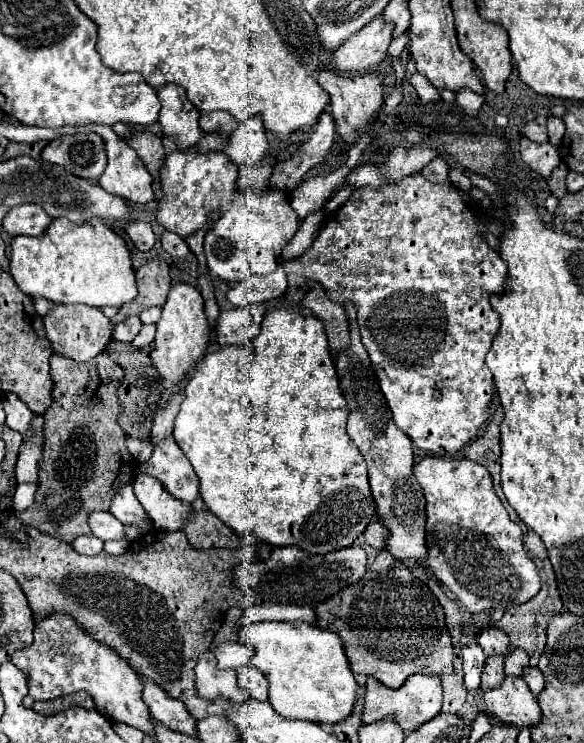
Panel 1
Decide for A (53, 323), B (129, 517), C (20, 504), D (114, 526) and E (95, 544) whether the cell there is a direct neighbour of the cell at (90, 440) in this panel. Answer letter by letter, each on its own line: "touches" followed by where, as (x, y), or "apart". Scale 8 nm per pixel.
A: touches (78, 361)
B: touches (115, 493)
C: touches (30, 504)
D: touches (91, 513)
E: touches (80, 535)

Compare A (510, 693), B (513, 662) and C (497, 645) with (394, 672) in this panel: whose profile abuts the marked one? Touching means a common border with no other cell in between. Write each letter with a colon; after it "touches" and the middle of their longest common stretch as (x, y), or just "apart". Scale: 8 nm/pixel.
A: apart
B: apart
C: apart

